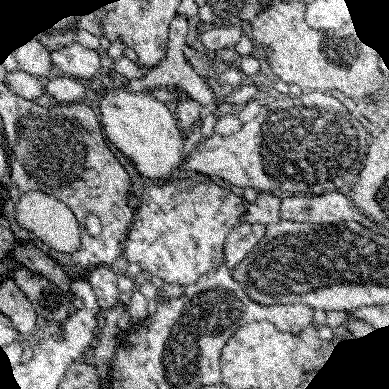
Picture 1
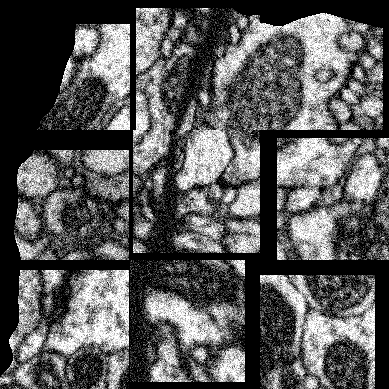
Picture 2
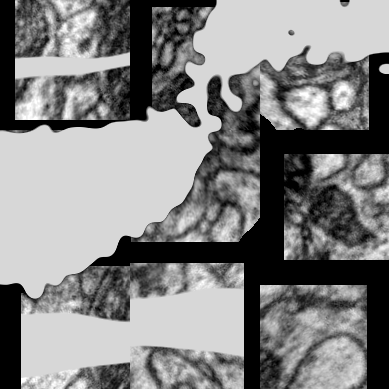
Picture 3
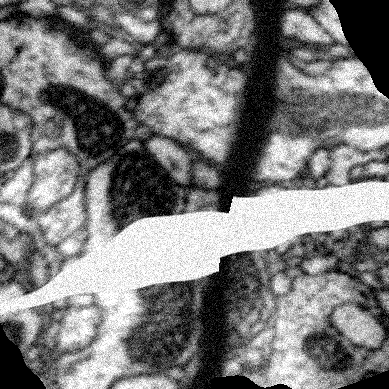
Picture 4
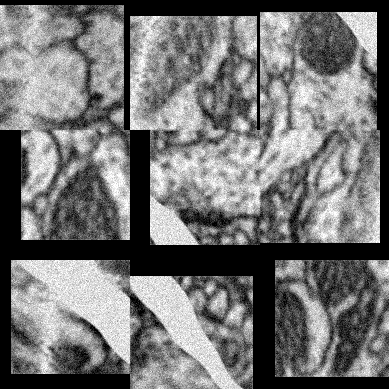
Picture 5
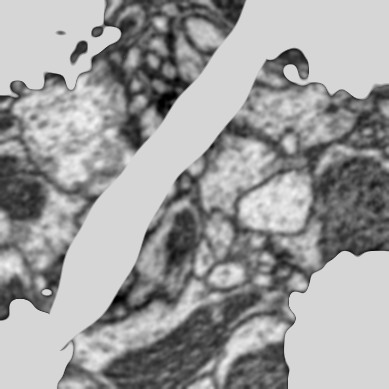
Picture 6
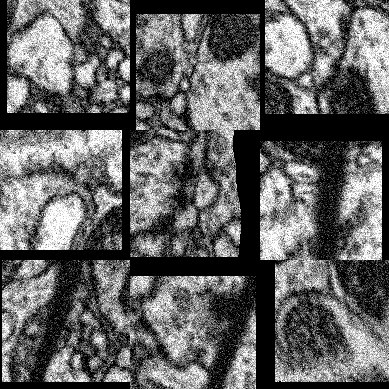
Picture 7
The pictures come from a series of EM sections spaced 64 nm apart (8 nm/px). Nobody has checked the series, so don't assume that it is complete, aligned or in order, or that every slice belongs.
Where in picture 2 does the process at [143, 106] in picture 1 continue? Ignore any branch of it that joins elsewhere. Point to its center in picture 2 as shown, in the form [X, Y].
[206, 152]

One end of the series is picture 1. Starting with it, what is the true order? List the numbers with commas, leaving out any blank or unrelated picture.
1, 4, 3, 2, 7, 6, 5

